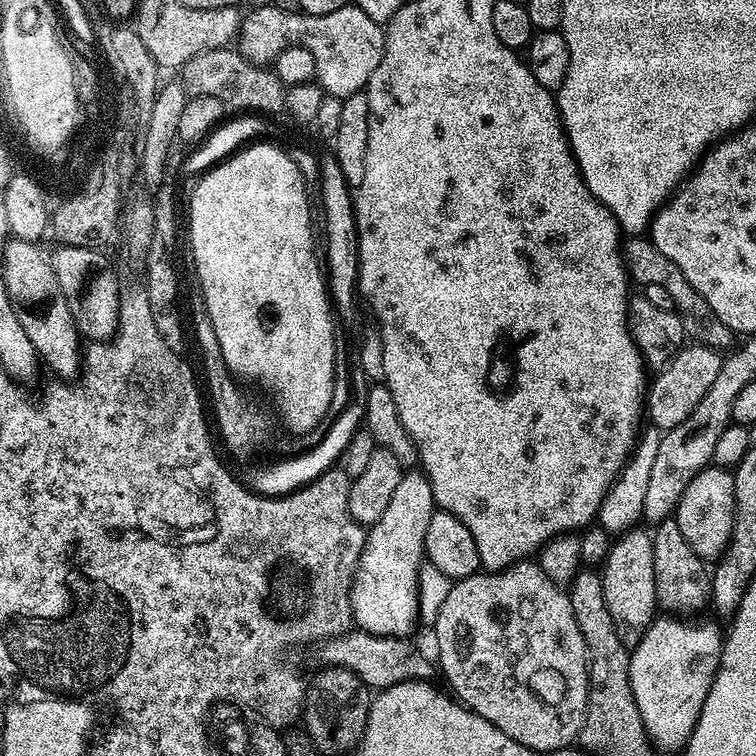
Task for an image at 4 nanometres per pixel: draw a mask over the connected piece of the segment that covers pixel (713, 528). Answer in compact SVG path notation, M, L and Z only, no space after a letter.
M715 466L703 468L698 474L694 474L694 479L690 481L690 486L686 486L676 507L674 519L682 529L686 542L690 542L690 550L694 550L694 554L698 554L705 562L719 560L732 540L732 527L736 513L735 481L735 475L727 468Z

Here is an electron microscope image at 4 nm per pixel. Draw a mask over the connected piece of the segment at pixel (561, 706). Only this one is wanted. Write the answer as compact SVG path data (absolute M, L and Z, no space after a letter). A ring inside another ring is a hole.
M535 559L520 560L509 568L503 568L501 572L489 572L481 570L473 576L467 576L455 581L452 589L444 596L440 609L436 612L436 652L440 655L438 660L439 671L444 671L444 678L448 682L447 687L465 708L474 714L486 718L498 730L504 734L510 734L514 742L522 742L522 746L538 750L541 754L550 754L559 748L571 748L580 739L580 731L586 718L586 706L588 705L588 651L586 642L582 638L582 630L578 630L578 622L574 622L574 606L570 606L570 598L567 591L561 585L554 583L550 577L540 569ZM484 588L504 588L497 596L488 600L488 620L484 620Z

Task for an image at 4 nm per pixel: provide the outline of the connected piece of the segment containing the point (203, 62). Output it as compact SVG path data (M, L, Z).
M225 46L222 48L205 48L202 54L196 54L194 58L190 58L182 65L182 83L184 88L187 89L189 96L209 96L210 98L218 98L225 106L225 109L232 110L232 108L244 108L240 110L247 110L252 114L270 114L268 112L281 112L283 113L286 108L286 85L279 78L277 78L275 71L271 67L261 66L258 64L251 64L251 62L240 55L239 51L233 50L231 47Z

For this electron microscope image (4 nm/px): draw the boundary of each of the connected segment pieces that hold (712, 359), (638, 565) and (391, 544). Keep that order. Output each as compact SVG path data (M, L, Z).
M693 342L685 343L684 347L674 354L671 362L653 375L656 376L653 380L651 377L650 383L647 385L646 416L647 419L652 419L649 420L651 427L660 429L661 433L666 433L674 426L678 426L678 422L686 422L686 418L690 418L694 406L698 406L698 402L702 402L702 397L706 395L706 390L710 390L714 378L718 378L721 359L721 353L710 346Z
M637 526L635 528L630 529L629 532L623 532L622 535L615 537L612 541L612 549L610 550L610 554L606 558L606 562L602 565L602 575L604 578L604 593L606 594L606 607L610 609L610 618L614 618L614 630L618 630L618 638L622 638L622 642L627 646L627 648L634 649L638 646L638 642L642 642L642 638L646 634L646 630L650 625L652 625L653 620L657 619L658 616L658 605L656 603L656 587L654 586L654 546L652 545L652 532L646 530L646 532L643 532L643 527Z
M420 470L405 471L385 513L367 529L364 548L360 551L360 560L350 581L352 619L357 629L378 636L408 638L413 635L411 632L415 630L416 619L420 616L420 563L423 565L426 560L426 526L430 526L430 518L435 511L436 499L428 477Z

